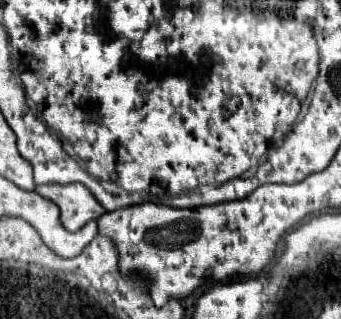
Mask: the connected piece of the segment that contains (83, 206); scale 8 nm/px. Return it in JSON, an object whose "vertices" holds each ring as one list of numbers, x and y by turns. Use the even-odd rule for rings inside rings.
{"vertices":[[44,183,36,185,36,193,48,197,60,207,60,221,68,231,78,231,88,221,94,221,104,215,104,207,96,203,94,195,82,183]]}

